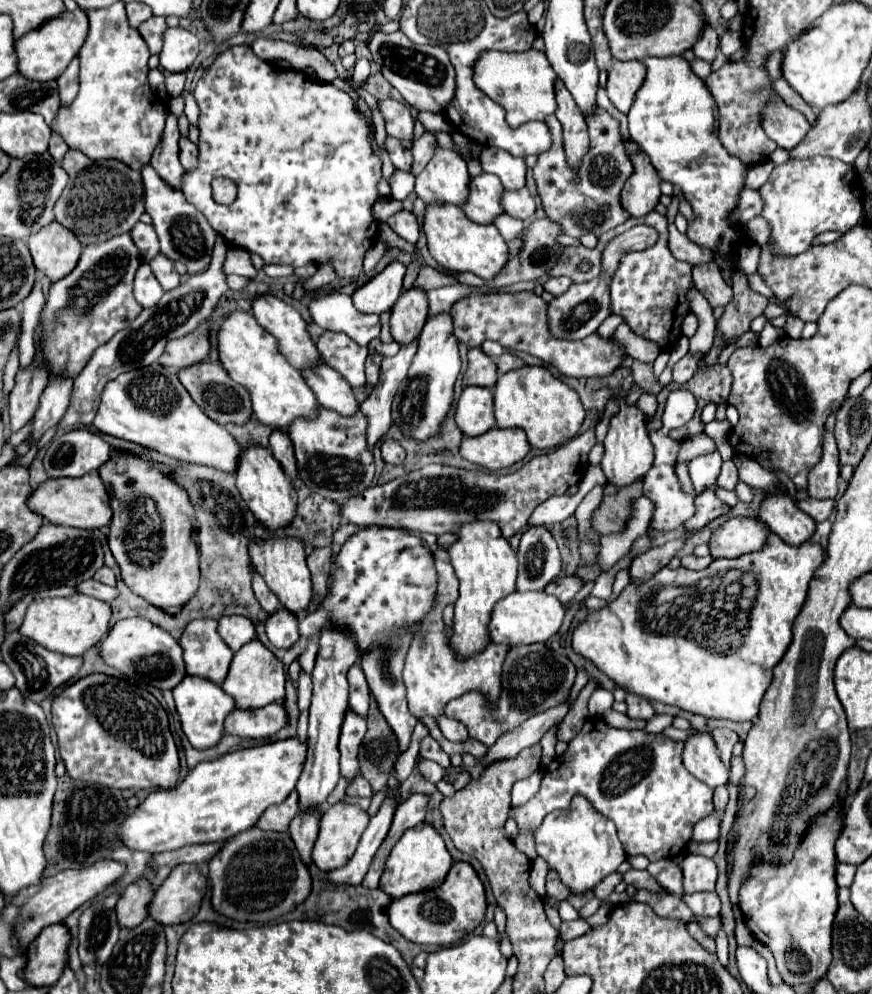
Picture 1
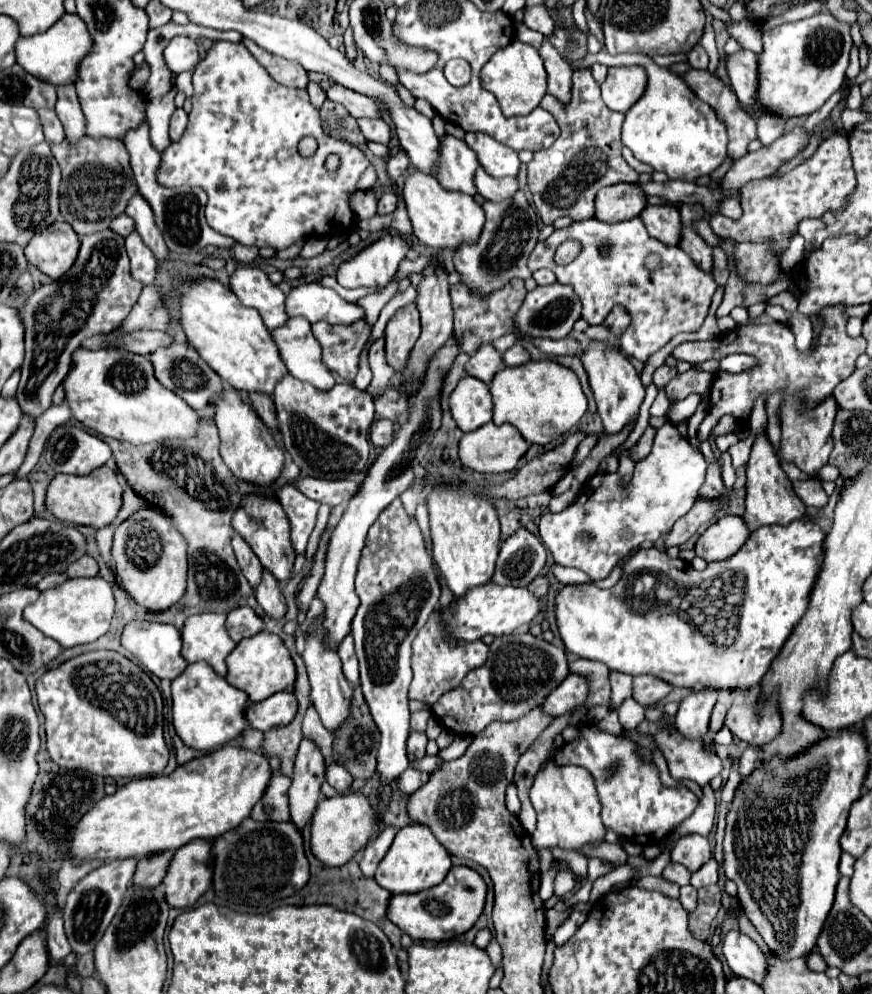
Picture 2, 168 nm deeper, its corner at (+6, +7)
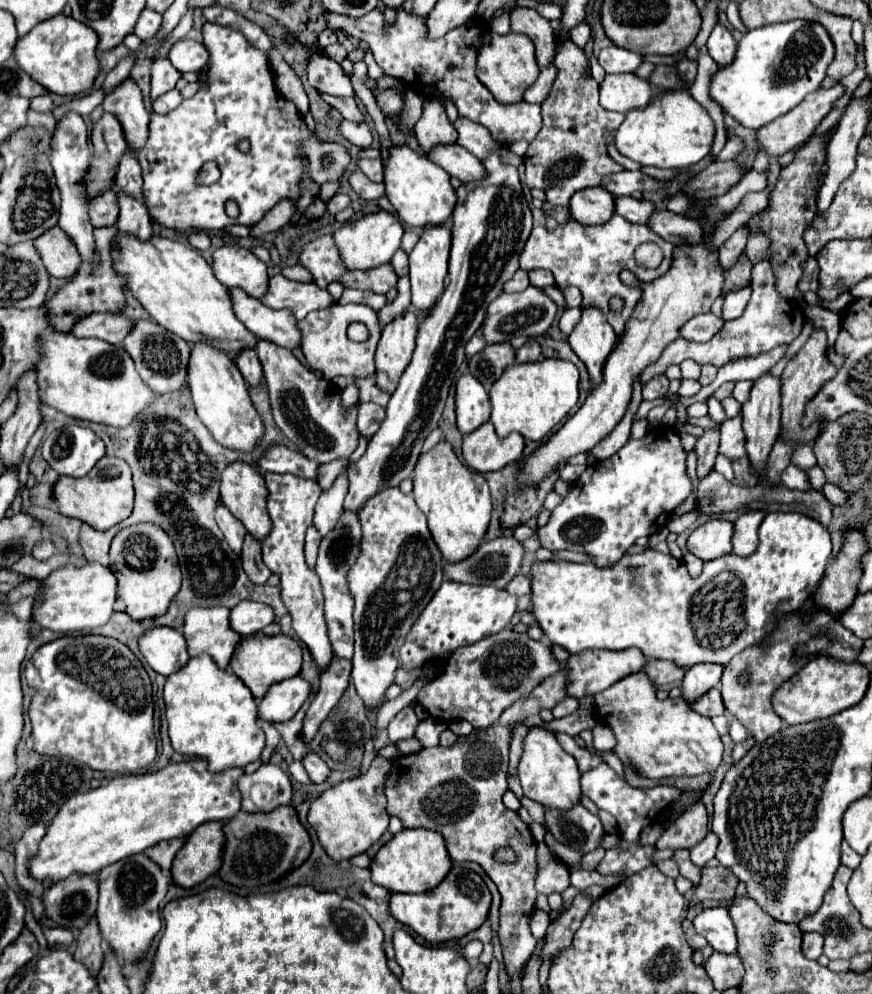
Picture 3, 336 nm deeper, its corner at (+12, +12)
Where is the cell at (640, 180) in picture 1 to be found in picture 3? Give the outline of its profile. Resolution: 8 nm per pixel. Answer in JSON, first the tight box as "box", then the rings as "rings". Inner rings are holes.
{"box":[568,186,614,224],"rings":[[[598,186],[592,190],[580,190],[570,198],[568,212],[570,220],[580,224],[604,224],[614,214],[614,196]]]}

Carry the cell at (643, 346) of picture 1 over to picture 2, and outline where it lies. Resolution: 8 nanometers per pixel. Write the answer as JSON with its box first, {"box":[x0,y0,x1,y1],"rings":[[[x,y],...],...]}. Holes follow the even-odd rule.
{"box":[584,307,630,351],"rings":[[[614,307],[602,325],[592,325],[584,333],[590,339],[610,343],[614,349],[620,351],[620,335],[626,331],[628,325],[630,325],[630,317],[626,315],[626,311],[622,307]]]}

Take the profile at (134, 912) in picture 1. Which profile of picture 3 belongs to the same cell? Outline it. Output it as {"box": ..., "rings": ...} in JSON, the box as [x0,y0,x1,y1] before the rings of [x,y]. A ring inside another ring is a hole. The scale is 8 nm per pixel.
{"box":[144,836,186,872],"rings":[[[186,836],[184,838],[172,838],[172,840],[162,840],[156,846],[148,848],[144,854],[148,854],[148,858],[152,858],[164,872],[168,868],[172,868],[172,862],[178,854],[178,850],[186,844]]]}

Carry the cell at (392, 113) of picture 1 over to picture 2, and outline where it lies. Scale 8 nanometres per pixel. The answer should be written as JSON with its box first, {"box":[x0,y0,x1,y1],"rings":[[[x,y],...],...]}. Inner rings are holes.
{"box":[326,85,384,119],"rings":[[[340,85],[330,87],[326,91],[326,95],[328,95],[328,99],[342,103],[354,117],[366,117],[366,119],[382,119],[384,117],[384,109],[378,107],[378,101],[368,95],[350,91]]]}

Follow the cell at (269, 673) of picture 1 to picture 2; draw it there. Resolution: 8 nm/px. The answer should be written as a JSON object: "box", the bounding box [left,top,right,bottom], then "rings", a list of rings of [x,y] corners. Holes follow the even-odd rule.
{"box":[226,631,296,701],"rings":[[[266,631],[254,637],[242,639],[236,645],[236,649],[226,657],[226,667],[228,667],[226,681],[230,681],[232,687],[238,687],[240,691],[244,691],[250,701],[264,701],[278,691],[292,691],[296,681],[296,669],[288,649],[280,641],[280,637]]]}

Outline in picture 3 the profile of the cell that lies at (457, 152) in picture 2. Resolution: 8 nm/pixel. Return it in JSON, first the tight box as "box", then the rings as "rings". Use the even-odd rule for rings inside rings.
{"box":[414,96,456,152],"rings":[[[424,96],[422,116],[414,126],[414,134],[424,152],[428,152],[436,144],[452,144],[456,142],[456,128],[446,116],[444,104],[436,96]]]}

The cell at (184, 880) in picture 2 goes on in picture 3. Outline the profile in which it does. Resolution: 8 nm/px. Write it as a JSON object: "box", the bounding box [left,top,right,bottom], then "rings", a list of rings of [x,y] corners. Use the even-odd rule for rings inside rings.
{"box":[172,822,226,888],"rings":[[[226,822],[200,824],[190,834],[184,850],[180,850],[176,862],[172,864],[174,884],[182,888],[192,888],[220,870],[222,848],[226,844],[224,824]]]}

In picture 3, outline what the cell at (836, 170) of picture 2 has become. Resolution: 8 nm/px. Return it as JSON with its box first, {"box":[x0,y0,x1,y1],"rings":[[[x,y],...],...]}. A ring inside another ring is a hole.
{"box":[719,226,748,270],"rings":[[[745,226],[740,227],[720,248],[719,263],[724,270],[734,265],[746,246],[748,233]]]}

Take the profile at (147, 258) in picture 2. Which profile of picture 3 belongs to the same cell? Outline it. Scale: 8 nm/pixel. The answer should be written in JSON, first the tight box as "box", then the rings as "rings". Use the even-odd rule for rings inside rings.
{"box":[116,190,152,240],"rings":[[[116,190],[116,196],[118,196],[118,208],[120,208],[116,228],[128,234],[136,234],[140,240],[148,240],[152,234],[152,220],[146,204],[122,190]]]}

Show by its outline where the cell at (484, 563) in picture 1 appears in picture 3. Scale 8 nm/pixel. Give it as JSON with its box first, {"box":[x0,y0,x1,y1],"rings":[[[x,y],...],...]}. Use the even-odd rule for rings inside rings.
{"box":[414,438,492,562],"rings":[[[442,438],[432,450],[420,454],[418,464],[414,468],[414,500],[418,508],[428,518],[428,528],[432,532],[434,542],[440,546],[446,562],[458,562],[476,550],[482,542],[490,512],[492,500],[488,492],[488,484],[482,474],[466,468],[454,454],[452,446]]]}

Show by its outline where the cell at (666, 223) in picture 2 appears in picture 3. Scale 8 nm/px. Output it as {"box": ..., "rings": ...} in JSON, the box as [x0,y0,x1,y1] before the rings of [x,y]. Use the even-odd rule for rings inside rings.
{"box":[614,196,654,224],"rings":[[[616,196],[616,204],[614,204],[614,212],[622,218],[626,218],[628,222],[634,224],[646,224],[650,214],[654,212],[654,204],[648,200],[636,200],[632,196]]]}

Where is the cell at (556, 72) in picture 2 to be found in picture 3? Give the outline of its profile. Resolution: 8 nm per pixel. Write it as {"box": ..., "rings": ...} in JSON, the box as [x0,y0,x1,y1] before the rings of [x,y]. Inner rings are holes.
{"box":[510,8,554,66],"rings":[[[512,8],[510,10],[510,22],[512,22],[512,30],[514,32],[522,32],[526,34],[534,46],[536,46],[536,60],[538,66],[550,66],[554,56],[552,56],[552,48],[554,48],[554,38],[552,38],[552,26],[550,22],[540,16],[534,8]]]}

